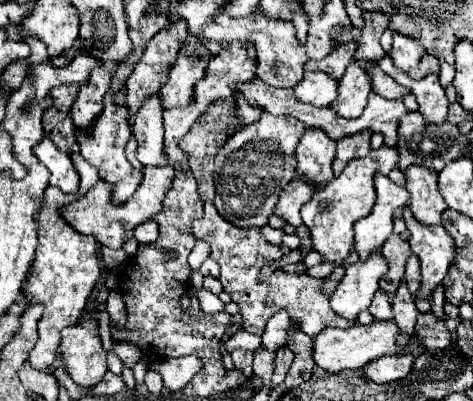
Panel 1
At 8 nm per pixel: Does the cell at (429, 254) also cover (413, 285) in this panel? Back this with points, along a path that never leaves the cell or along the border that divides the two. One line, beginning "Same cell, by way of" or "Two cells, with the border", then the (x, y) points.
Two cells, with the border (413, 253), (419, 258), (422, 273), (420, 291), (418, 292), (417, 297)

